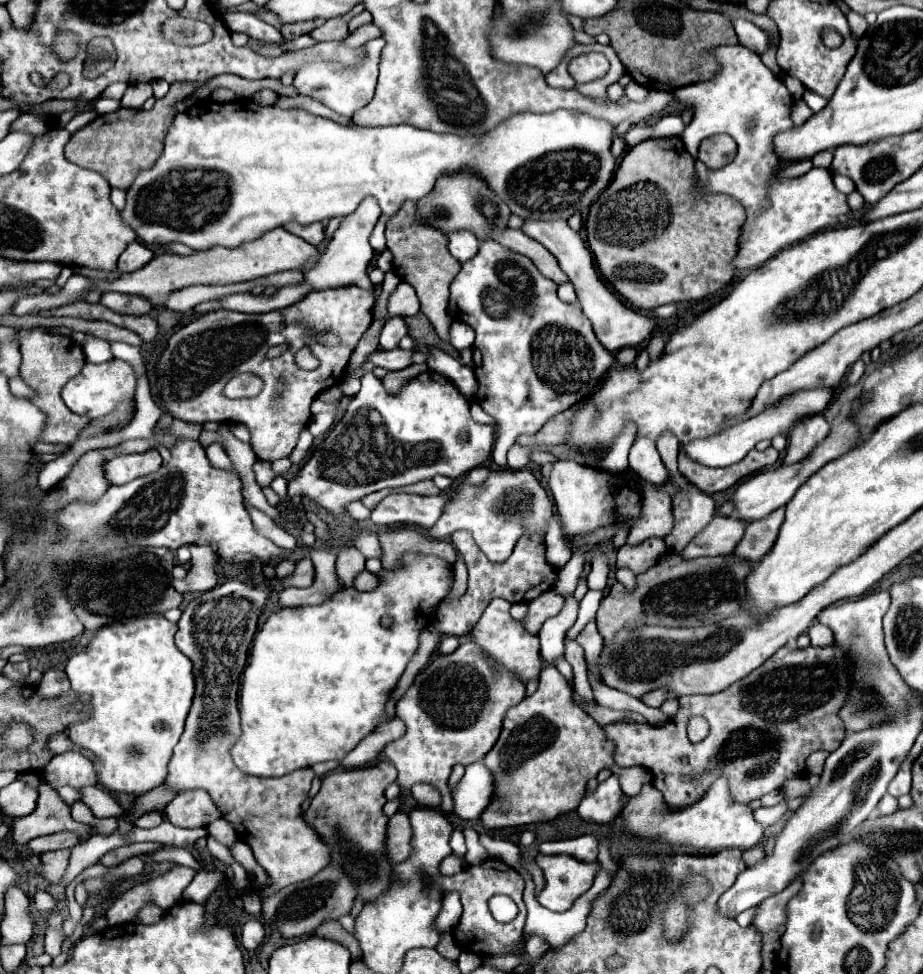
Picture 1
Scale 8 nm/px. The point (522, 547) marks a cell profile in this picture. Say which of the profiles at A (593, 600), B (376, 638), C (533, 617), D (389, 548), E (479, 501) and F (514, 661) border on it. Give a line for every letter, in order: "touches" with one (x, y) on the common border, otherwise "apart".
A: apart
B: touches (438, 606)
C: touches (540, 595)
D: touches (453, 546)
E: touches (484, 553)
F: touches (486, 607)

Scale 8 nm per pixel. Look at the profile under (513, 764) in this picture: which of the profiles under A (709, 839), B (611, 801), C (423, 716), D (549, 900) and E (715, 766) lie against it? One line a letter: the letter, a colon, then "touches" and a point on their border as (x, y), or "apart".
A: touches (639, 790)
B: touches (619, 783)
C: touches (501, 727)
D: apart
E: touches (622, 765)

